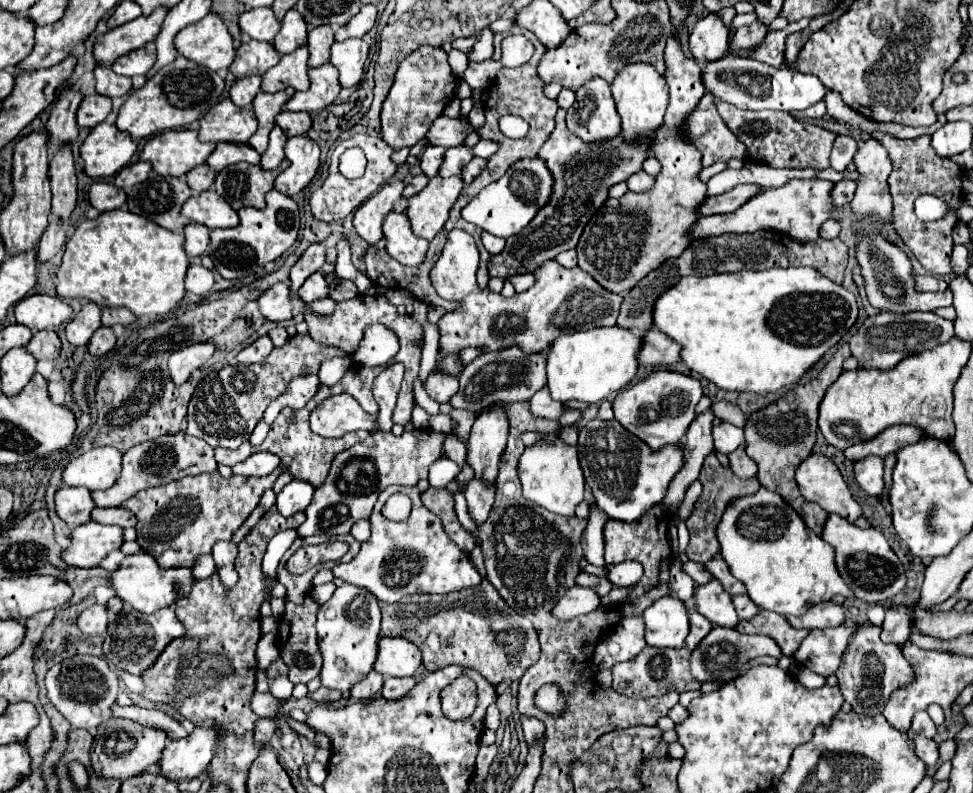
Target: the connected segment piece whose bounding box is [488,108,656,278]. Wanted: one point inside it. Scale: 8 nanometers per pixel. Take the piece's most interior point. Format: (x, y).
(583, 172)

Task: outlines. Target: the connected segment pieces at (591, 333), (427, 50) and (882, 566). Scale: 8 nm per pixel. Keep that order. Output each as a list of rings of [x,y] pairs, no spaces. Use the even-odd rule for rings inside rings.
[[[618,326],[560,334],[550,344],[546,354],[546,376],[548,376],[546,388],[550,396],[558,402],[578,400],[586,404],[598,404],[610,392],[618,392],[626,388],[630,380],[634,380],[638,368],[636,360],[638,350],[640,350],[640,336],[634,336],[630,330]]]
[[[420,46],[416,52],[412,52],[408,58],[400,62],[394,84],[382,104],[380,112],[382,138],[394,150],[410,148],[416,142],[420,142],[428,132],[428,124],[432,124],[432,120],[440,116],[444,106],[454,98],[456,84],[458,82],[450,70],[446,52],[442,48]]]
[[[828,514],[828,520],[824,524],[824,532],[820,538],[834,548],[836,568],[856,598],[868,604],[884,604],[886,600],[894,598],[902,588],[906,588],[904,566],[900,564],[898,556],[894,554],[888,540],[878,528],[862,530],[850,524],[848,520],[840,518],[838,514]]]

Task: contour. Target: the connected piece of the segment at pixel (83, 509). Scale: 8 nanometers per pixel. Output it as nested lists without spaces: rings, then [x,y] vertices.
[[[60,486],[54,500],[56,500],[58,518],[64,520],[68,526],[76,526],[76,524],[88,522],[90,512],[94,508],[88,488]]]

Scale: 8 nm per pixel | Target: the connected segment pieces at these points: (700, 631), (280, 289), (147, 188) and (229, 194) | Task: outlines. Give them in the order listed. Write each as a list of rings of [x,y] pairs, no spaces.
[[[694,608],[688,610],[688,616],[690,616],[690,634],[686,638],[686,648],[692,650],[712,630],[712,622],[706,620],[702,614],[698,614]]]
[[[278,282],[268,288],[258,298],[260,312],[270,322],[288,322],[292,320],[292,304],[290,304],[290,290],[286,284]]]
[[[152,170],[148,180],[132,186],[126,206],[166,230],[182,232],[190,220],[184,220],[180,210],[190,196],[192,190],[184,178],[164,178]]]
[[[282,160],[274,170],[262,170],[248,162],[232,164],[216,174],[214,190],[222,196],[232,208],[240,210],[244,206],[264,208],[264,196],[274,188],[276,176],[288,168],[288,160]]]

